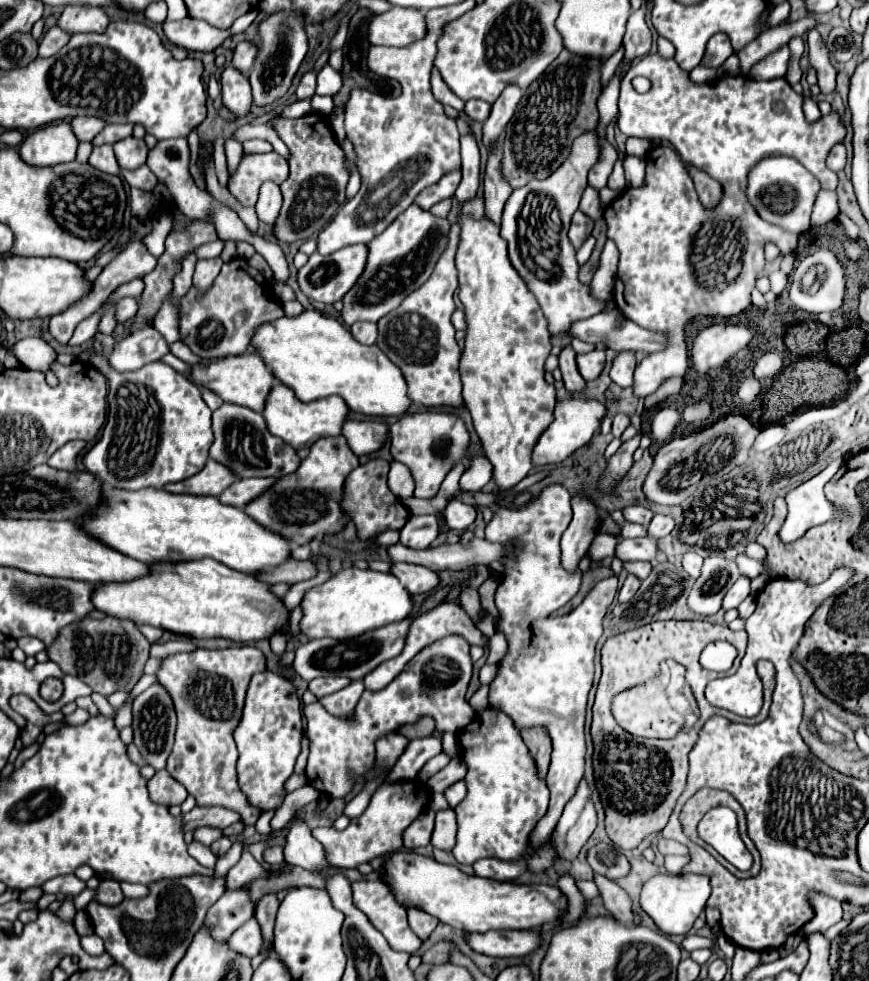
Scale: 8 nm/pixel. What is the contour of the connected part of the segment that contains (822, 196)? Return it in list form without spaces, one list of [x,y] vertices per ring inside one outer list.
[[[820,189],[814,201],[814,211],[812,211],[812,225],[826,225],[828,221],[836,219],[838,215],[838,201],[836,201],[836,193],[834,191],[826,191]]]

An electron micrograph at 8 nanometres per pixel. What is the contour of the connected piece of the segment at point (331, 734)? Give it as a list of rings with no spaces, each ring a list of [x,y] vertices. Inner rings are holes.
[[[448,635],[424,647],[382,691],[364,689],[356,711],[350,717],[334,717],[320,703],[306,705],[306,731],[310,735],[306,777],[310,785],[320,793],[326,791],[330,797],[344,799],[354,785],[348,771],[352,771],[356,777],[362,777],[364,771],[368,771],[368,767],[374,763],[376,739],[384,737],[386,733],[394,733],[400,725],[414,723],[424,715],[436,719],[438,731],[460,733],[472,721],[472,715],[476,715],[470,703],[464,699],[472,679],[472,667],[468,641],[460,639],[460,635]]]

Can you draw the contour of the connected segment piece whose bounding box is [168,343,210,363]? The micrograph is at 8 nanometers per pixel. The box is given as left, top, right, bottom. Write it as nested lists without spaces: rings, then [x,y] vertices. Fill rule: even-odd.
[[[168,343],[168,349],[170,349],[178,359],[182,359],[184,363],[190,363],[190,361],[204,361],[204,363],[210,363],[208,359],[196,357],[184,343]]]

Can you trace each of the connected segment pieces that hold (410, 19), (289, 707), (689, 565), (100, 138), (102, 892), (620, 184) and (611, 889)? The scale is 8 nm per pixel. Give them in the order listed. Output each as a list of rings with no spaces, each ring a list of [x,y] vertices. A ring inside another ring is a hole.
[[[392,7],[386,13],[372,15],[368,21],[370,45],[406,47],[426,35],[424,15],[416,9]]]
[[[262,671],[256,673],[248,685],[246,705],[242,713],[242,721],[234,731],[234,741],[238,745],[238,783],[240,789],[248,795],[250,803],[266,809],[278,809],[284,801],[284,781],[294,773],[296,757],[300,755],[300,737],[302,737],[302,709],[296,687],[280,673]]]
[[[686,553],[682,557],[682,569],[692,577],[696,579],[700,575],[700,569],[702,569],[702,557],[698,553]]]
[[[118,123],[106,125],[104,131],[94,137],[92,143],[94,143],[94,145],[104,145],[104,143],[110,143],[110,145],[112,145],[112,143],[116,143],[116,141],[120,141],[120,139],[132,135],[132,127],[134,127],[134,125],[130,125],[130,123],[126,123],[126,125],[118,125]]]
[[[102,879],[98,889],[96,889],[94,901],[100,903],[100,905],[108,905],[108,907],[116,907],[118,903],[122,903],[124,901],[124,893],[120,889],[120,883],[116,883],[112,879]]]
[[[620,159],[616,161],[612,175],[608,177],[608,187],[610,187],[610,189],[624,189],[624,187],[626,187],[624,171],[622,171],[622,161],[620,161]]]
[[[594,875],[594,883],[604,899],[606,909],[618,919],[620,923],[632,923],[632,909],[630,909],[630,897],[616,885],[616,881],[604,877],[604,875]]]

